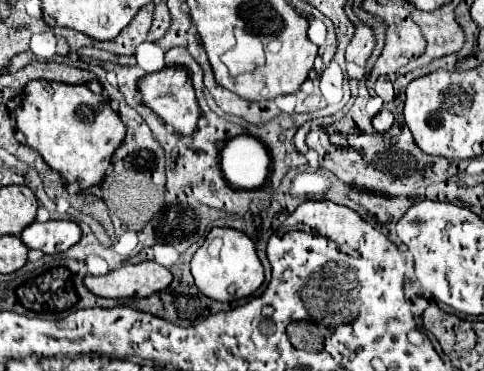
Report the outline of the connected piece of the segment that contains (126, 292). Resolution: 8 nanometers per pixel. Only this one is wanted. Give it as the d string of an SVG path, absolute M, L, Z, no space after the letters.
M141 261L137 265L123 265L119 269L109 271L107 275L95 277L85 275L85 287L97 297L115 297L115 299L131 299L131 297L149 297L161 289L165 289L173 281L169 269L161 267L155 261Z

